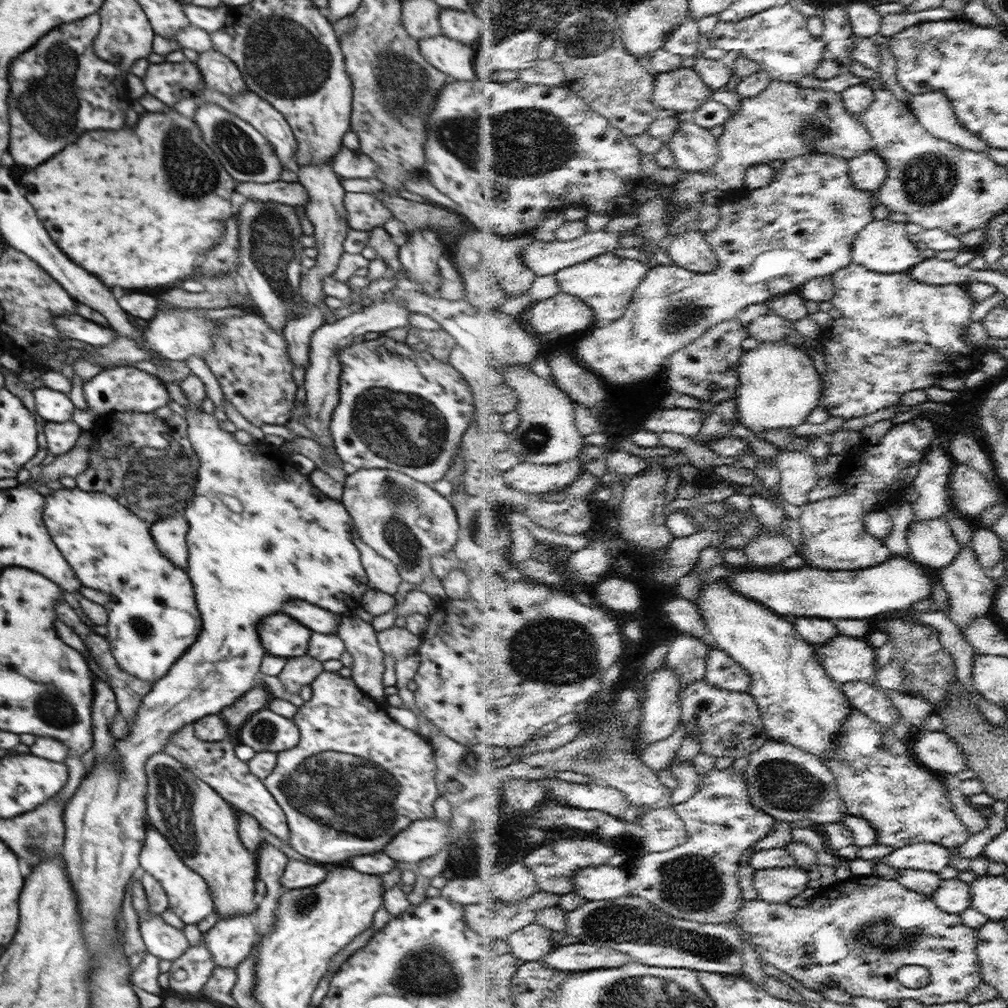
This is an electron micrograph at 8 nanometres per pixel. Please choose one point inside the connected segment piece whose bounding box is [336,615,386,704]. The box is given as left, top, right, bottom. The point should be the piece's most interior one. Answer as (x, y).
(361, 641)

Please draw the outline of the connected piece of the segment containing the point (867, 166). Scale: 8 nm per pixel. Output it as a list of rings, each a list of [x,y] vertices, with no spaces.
[[[870,149],[851,160],[852,179],[862,190],[878,192],[888,180],[888,161],[880,151]]]

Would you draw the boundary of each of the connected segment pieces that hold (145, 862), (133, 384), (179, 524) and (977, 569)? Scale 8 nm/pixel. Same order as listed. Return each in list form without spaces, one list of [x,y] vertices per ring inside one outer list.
[[[147,822],[144,846],[139,854],[139,866],[160,882],[169,898],[169,909],[188,924],[198,924],[201,919],[215,912],[214,899],[208,889],[208,883],[190,867],[186,866],[170,842],[158,832],[152,822]]]
[[[118,366],[104,369],[82,385],[88,407],[85,410],[95,416],[100,424],[116,412],[146,413],[168,406],[170,396],[164,382],[148,372],[130,367]]]
[[[168,511],[150,524],[150,532],[156,547],[164,553],[164,556],[172,560],[172,563],[184,570],[188,567],[188,544],[186,544],[186,533],[189,526],[188,521],[182,518],[181,512]]]
[[[971,544],[962,545],[954,561],[942,568],[938,575],[940,576],[942,586],[948,593],[948,610],[946,610],[946,615],[950,617],[952,623],[960,627],[960,630],[970,627],[970,621],[974,617],[992,611],[1000,583],[986,576],[986,572],[980,566],[978,557],[974,553],[974,547]]]

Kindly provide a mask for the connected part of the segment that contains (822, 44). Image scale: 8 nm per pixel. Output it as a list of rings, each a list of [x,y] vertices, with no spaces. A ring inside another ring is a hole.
[[[788,4],[764,10],[761,14],[738,22],[719,22],[710,35],[712,48],[720,48],[726,52],[738,52],[739,58],[750,58],[770,72],[773,80],[799,83],[804,76],[812,76],[819,71],[828,57],[826,40],[812,36],[808,28],[810,17]]]

